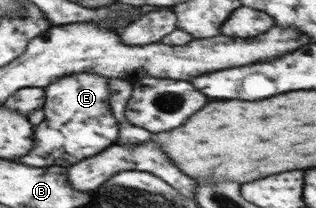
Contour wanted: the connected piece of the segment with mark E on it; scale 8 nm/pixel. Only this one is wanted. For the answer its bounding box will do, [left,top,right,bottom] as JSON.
[19,74,119,166]

